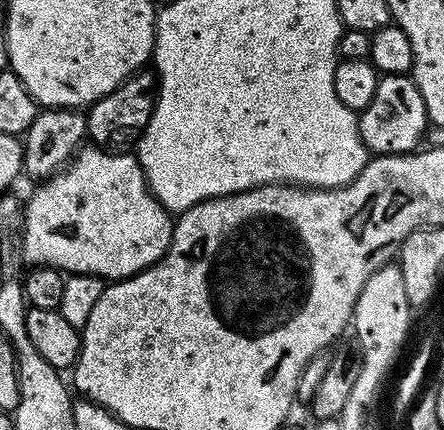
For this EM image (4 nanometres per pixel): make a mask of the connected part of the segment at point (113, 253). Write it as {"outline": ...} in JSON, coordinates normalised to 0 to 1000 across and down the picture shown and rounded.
{"outline":[[[214,337],[182,340],[171,353],[167,367],[142,393],[126,400],[115,416],[106,419],[72,456],[63,472],[50,481],[50,530],[54,528],[54,549],[45,556],[45,574],[54,581],[54,602],[72,621],[126,621],[133,630],[160,635],[162,640],[214,640],[234,653],[268,653],[291,649],[295,640],[306,640],[313,630],[324,630],[340,612],[354,612],[374,588],[374,579],[387,558],[390,512],[383,507],[383,493],[333,442],[333,423],[324,409],[324,395],[315,372],[297,356],[255,356],[234,349],[232,342]]]}

